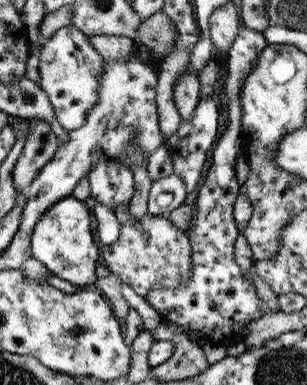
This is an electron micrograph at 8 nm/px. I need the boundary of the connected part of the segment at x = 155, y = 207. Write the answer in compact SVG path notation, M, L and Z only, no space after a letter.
M173 172L156 182L152 182L147 197L147 212L168 215L182 205L187 195L185 181Z

